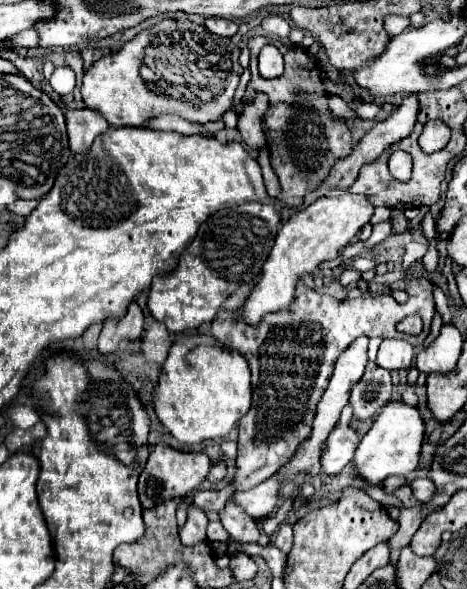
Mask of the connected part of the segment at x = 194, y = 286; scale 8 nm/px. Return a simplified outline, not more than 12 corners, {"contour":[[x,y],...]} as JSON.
{"contour":[[224,208],[198,228],[148,310],[172,334],[212,322],[260,274],[280,214]]}

